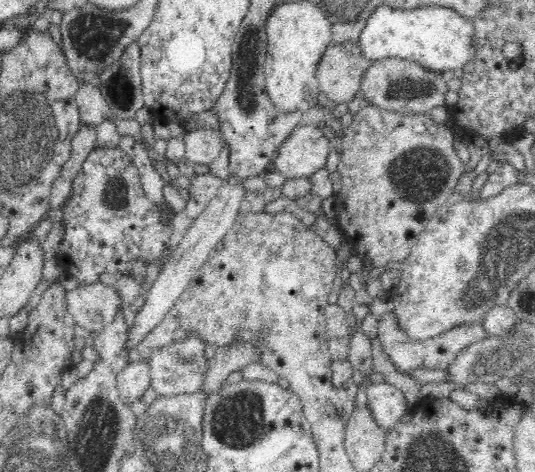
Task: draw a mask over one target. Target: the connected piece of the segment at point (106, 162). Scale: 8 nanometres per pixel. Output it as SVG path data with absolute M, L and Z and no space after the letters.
M95 146L72 180L72 199L63 208L63 241L55 257L62 272L73 276L80 286L84 286L103 282L104 274L129 275L138 259L145 262L159 259L172 235L173 226L162 220L163 213L159 207L146 200L140 172L121 146L109 149Z

